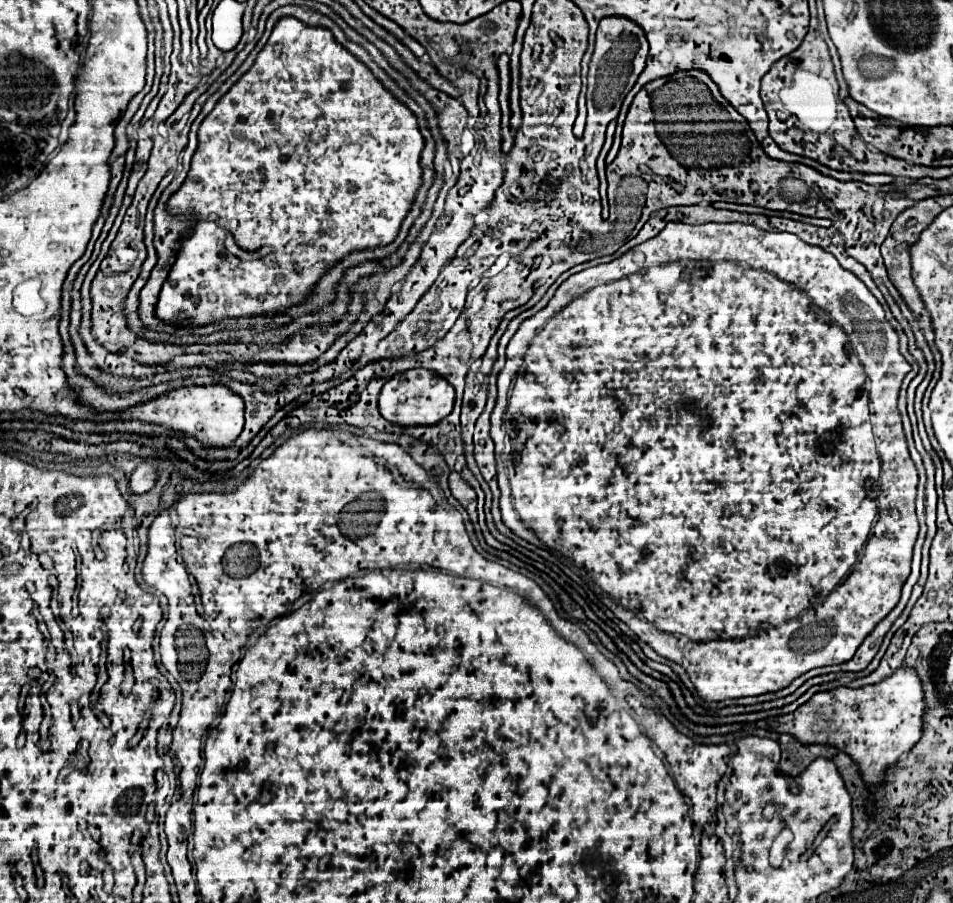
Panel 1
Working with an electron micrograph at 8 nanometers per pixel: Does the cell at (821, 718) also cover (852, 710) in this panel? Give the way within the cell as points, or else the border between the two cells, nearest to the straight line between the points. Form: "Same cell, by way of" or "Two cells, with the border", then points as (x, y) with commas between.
Same cell, by way of (836, 718)

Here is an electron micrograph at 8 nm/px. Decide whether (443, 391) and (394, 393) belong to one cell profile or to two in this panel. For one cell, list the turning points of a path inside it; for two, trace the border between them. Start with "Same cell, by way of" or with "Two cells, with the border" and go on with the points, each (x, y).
Same cell, by way of (418, 389)

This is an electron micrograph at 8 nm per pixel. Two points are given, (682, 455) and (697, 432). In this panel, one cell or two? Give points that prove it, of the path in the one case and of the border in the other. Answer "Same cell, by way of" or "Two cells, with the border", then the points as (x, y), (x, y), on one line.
Same cell, by way of (689, 445)

